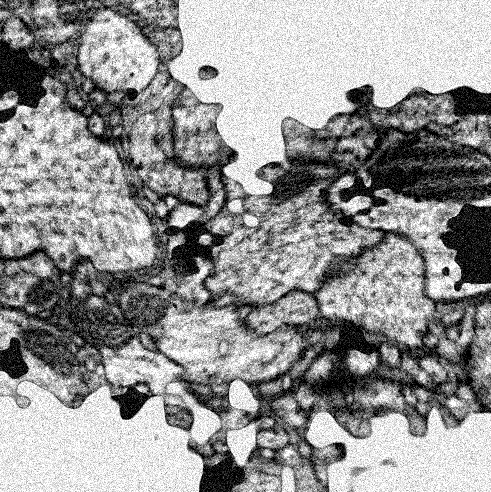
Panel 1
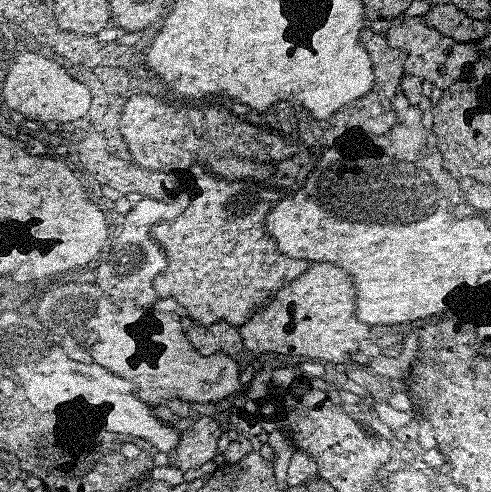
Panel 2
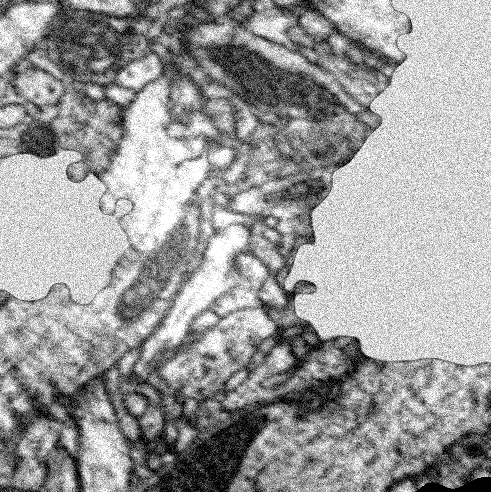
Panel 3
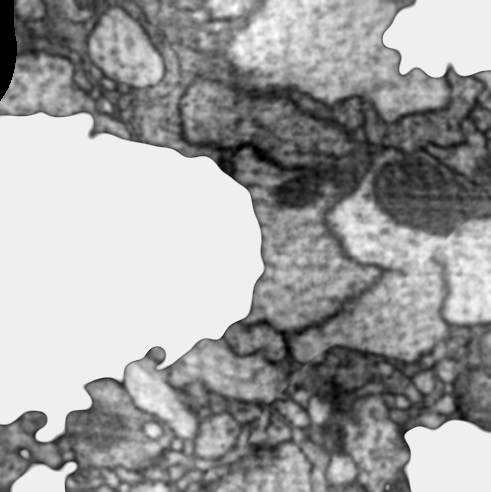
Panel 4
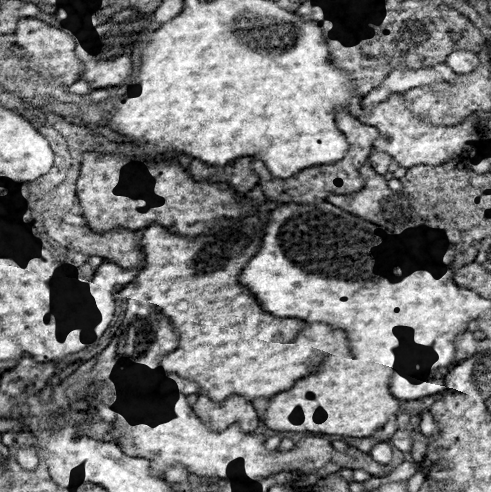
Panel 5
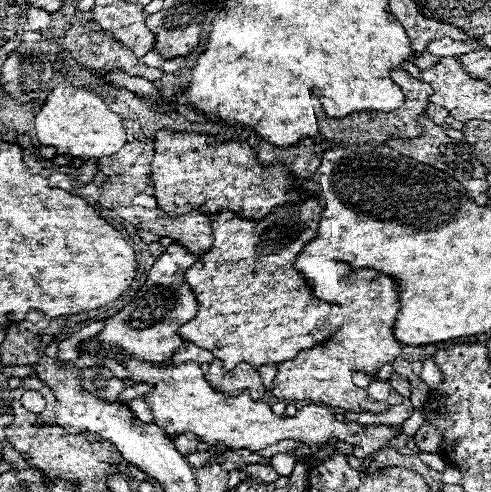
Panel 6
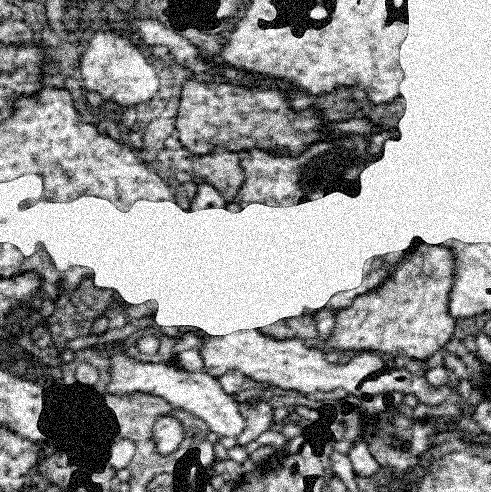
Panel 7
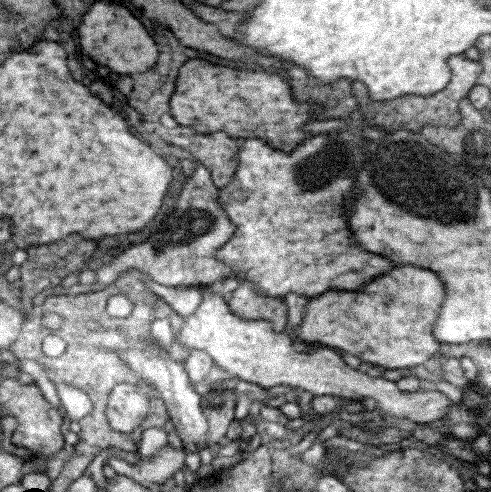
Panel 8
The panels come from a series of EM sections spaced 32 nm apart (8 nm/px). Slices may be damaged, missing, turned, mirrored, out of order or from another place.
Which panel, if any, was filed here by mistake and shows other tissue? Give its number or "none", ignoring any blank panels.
3

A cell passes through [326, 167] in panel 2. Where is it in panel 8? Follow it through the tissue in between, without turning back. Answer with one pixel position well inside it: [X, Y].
[413, 204]

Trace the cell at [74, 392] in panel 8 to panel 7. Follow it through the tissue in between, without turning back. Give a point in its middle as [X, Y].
[120, 454]

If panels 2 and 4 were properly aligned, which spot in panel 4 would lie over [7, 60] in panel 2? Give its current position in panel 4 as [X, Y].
[97, 8]

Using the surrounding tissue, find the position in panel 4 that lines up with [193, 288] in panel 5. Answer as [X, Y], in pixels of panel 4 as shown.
[277, 216]

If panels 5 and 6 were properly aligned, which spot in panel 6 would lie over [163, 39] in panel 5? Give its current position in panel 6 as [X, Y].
[232, 8]

